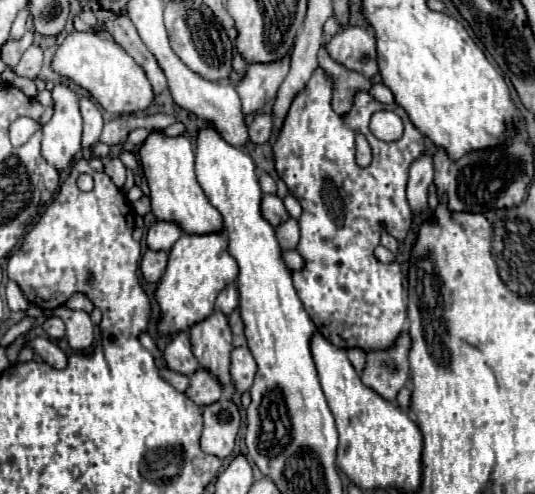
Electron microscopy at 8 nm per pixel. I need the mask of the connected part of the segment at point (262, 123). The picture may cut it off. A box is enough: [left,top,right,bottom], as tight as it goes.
[250,112,274,144]

